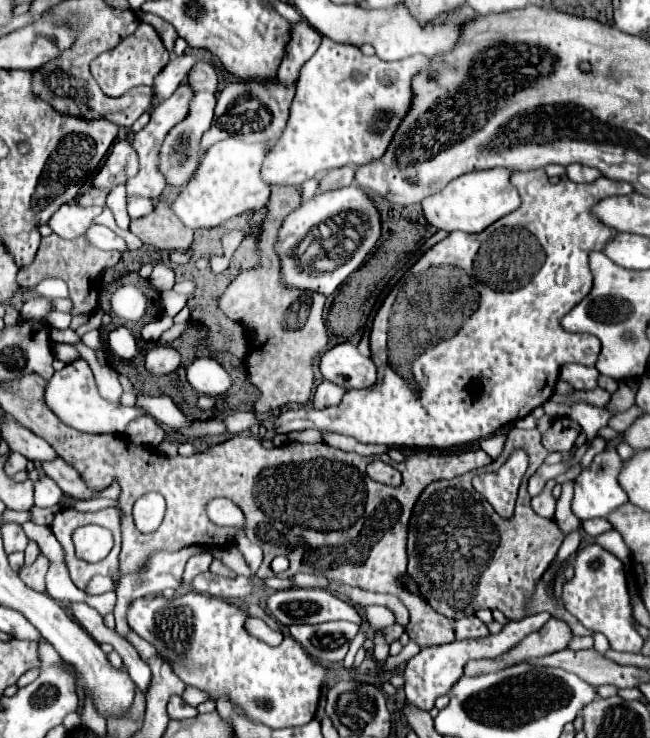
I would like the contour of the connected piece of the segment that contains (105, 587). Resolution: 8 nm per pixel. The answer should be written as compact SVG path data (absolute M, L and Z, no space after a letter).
M98 575L98 577L92 577L92 579L90 579L90 583L88 583L88 587L86 587L84 591L86 591L88 595L100 595L100 593L112 591L112 589L114 589L112 579L110 579L110 577Z

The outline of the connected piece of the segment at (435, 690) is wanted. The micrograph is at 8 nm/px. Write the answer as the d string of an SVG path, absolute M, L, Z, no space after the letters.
M536 613L536 615L530 615L522 621L510 621L508 625L504 625L504 629L498 635L490 635L490 639L466 639L466 641L454 641L448 645L422 649L418 655L414 655L408 661L408 665L404 669L404 679L406 679L404 693L408 691L406 701L410 705L422 707L424 711L430 711L434 707L434 701L440 695L448 695L448 691L454 687L454 683L462 677L462 667L470 659L486 659L486 657L502 655L502 651L508 651L518 641L522 641L526 635L538 631L548 619L550 619L550 613Z

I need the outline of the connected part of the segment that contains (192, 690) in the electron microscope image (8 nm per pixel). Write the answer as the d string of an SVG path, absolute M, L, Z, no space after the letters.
M186 687L184 693L182 693L182 699L184 699L186 703L190 703L190 705L196 707L196 705L200 705L200 703L206 701L206 693L198 691L196 687Z

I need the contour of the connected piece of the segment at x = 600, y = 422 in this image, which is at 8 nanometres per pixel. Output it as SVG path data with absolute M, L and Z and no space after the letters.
M546 403L546 413L552 415L552 417L570 417L574 419L576 423L580 423L582 431L586 433L586 441L590 443L596 433L608 425L612 413L606 411L604 407L592 407L592 405L586 405L586 403L576 403L572 407L560 407L560 405L554 405L554 403Z

